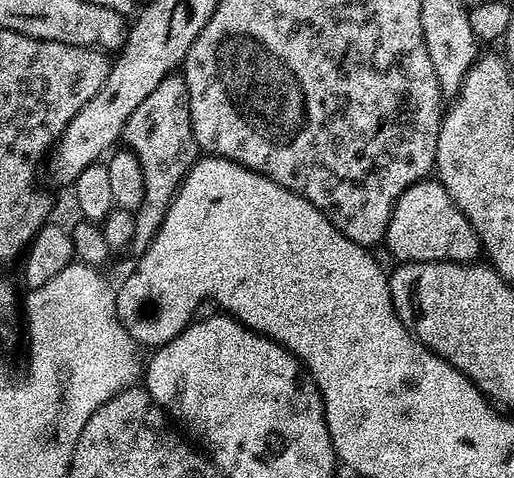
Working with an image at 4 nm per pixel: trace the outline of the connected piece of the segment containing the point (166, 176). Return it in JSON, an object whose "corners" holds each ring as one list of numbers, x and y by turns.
{"corners":[[173,73,165,77,130,113,130,121,126,121,122,143,127,150,134,153,138,165,142,165,142,177,146,181,146,197,139,211,135,212,136,228,132,238,131,250,143,253,154,241,162,221,176,196,177,189,188,176,188,170,196,164,198,148,194,141,194,133,190,125,190,105,186,93,186,81,183,74]]}

